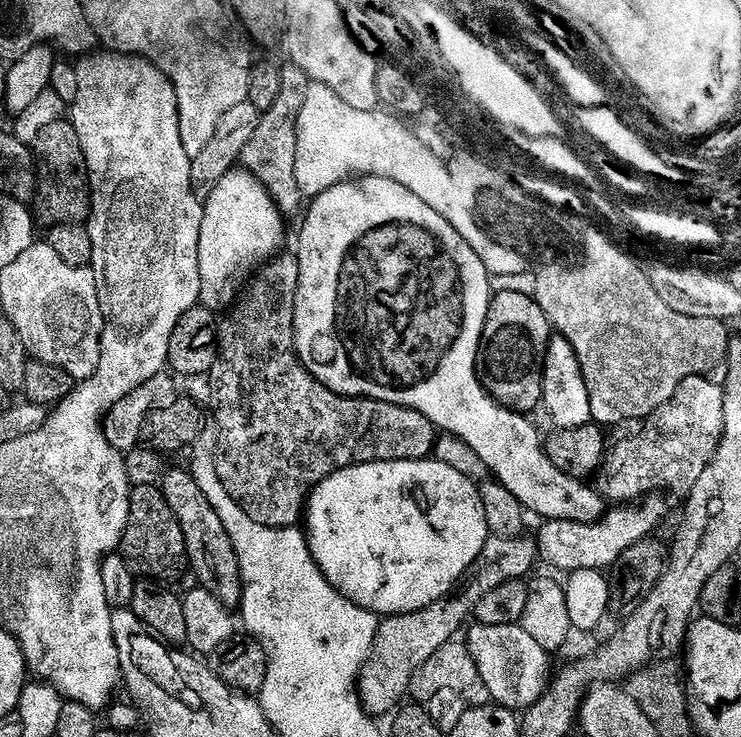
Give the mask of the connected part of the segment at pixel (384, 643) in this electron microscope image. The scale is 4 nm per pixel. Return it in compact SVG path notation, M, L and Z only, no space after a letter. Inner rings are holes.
M489 535L482 554L474 558L464 577L447 596L438 598L438 602L430 602L430 606L417 612L381 619L380 628L374 638L374 646L358 677L358 695L365 712L373 718L381 718L380 716L384 715L387 717L395 713L409 695L412 679L422 666L422 662L426 662L426 658L431 658L433 654L438 654L442 646L453 643L459 637L456 635L459 634L460 627L462 632L465 625L473 619L478 601L484 595L490 594L490 590L502 586L502 582L514 582L531 577L535 564L538 564L535 539L524 536L502 538Z

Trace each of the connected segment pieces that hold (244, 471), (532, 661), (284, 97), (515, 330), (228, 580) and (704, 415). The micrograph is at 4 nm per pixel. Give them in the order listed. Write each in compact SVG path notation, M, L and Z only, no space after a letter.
M296 254L284 255L277 255L257 271L227 315L219 321L216 361L208 373L210 402L213 410L216 411L214 423L220 432L218 434L218 450L216 451L218 478L222 482L222 486L226 486L226 494L230 494L230 498L234 498L234 502L238 502L238 506L242 510L246 510L246 514L250 514L250 518L254 518L254 522L271 528L297 527L301 523L302 513L305 511L306 501L312 489L336 472L340 472L344 468L351 468L353 464L373 464L374 462L390 462L391 460L427 460L433 455L438 439L438 429L430 422L430 418L426 418L418 410L403 408L381 400L342 396L338 392L331 392L325 384L314 379L311 372L304 369L299 356L296 355L296 291L300 277L300 257Z
M473 623L467 629L466 643L478 666L479 683L491 699L504 708L523 710L542 699L550 684L549 653L545 652L520 624L510 626L482 626Z
M288 62L281 67L282 91L270 110L262 113L258 128L243 152L242 164L252 175L259 177L268 187L277 208L281 213L296 212L302 203L302 197L295 178L295 146L298 143L298 116L302 102L306 102L309 79L302 66Z
M498 292L493 295L486 326L482 330L480 352L476 356L476 376L480 385L502 408L521 414L532 414L544 399L544 359L548 356L548 342L554 335L542 306L535 295L517 292Z
M169 471L162 481L162 489L174 518L182 528L190 572L192 576L196 575L195 583L214 594L214 598L230 610L239 609L244 598L244 583L240 577L238 554L234 554L234 546L230 542L230 534L226 534L226 526L222 526L222 518L218 518L206 494L202 494L198 482L194 482L191 471Z
M691 376L686 378L678 386L678 390L674 390L674 394L662 406L655 408L650 415L644 417L639 427L628 426L623 429L624 436L620 436L616 441L609 443L606 448L606 462L601 464L599 472L594 477L594 487L601 496L609 501L620 500L616 502L636 502L643 492L652 492L648 494L660 494L656 492L681 492L687 494L692 491L693 486L698 482L698 478L702 478L702 472L710 466L710 462L714 458L716 451L720 446L720 439L724 434L724 389L721 385L716 384L713 380L707 380L704 376Z

